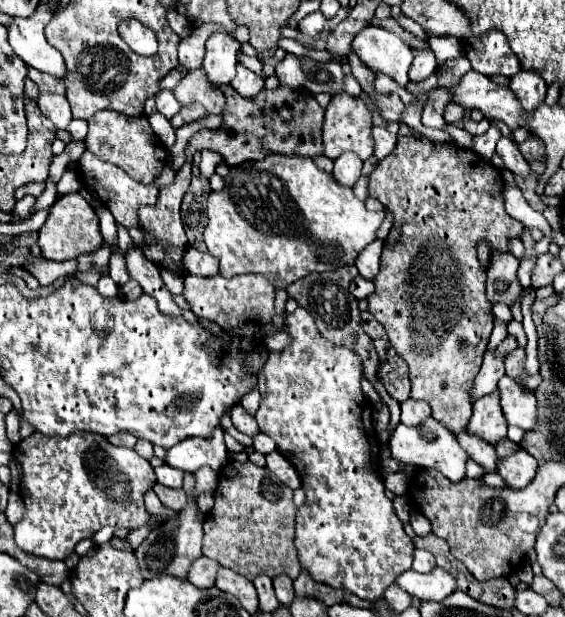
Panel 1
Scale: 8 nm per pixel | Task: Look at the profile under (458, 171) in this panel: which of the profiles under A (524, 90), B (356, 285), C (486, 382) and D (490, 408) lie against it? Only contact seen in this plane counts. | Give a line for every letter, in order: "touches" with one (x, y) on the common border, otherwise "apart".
A: apart
B: touches (372, 289)
C: touches (475, 378)
D: touches (470, 417)

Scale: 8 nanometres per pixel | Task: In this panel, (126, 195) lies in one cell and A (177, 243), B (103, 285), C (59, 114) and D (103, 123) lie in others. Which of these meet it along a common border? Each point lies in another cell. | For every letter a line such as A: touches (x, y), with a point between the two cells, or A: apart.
A: touches (147, 205)
B: apart
C: apart
D: touches (119, 167)

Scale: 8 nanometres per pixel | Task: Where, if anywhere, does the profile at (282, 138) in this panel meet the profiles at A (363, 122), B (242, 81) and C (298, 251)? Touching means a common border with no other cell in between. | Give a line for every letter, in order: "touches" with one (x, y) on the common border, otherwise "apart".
A: touches (321, 131)
B: touches (241, 95)
C: touches (272, 153)

